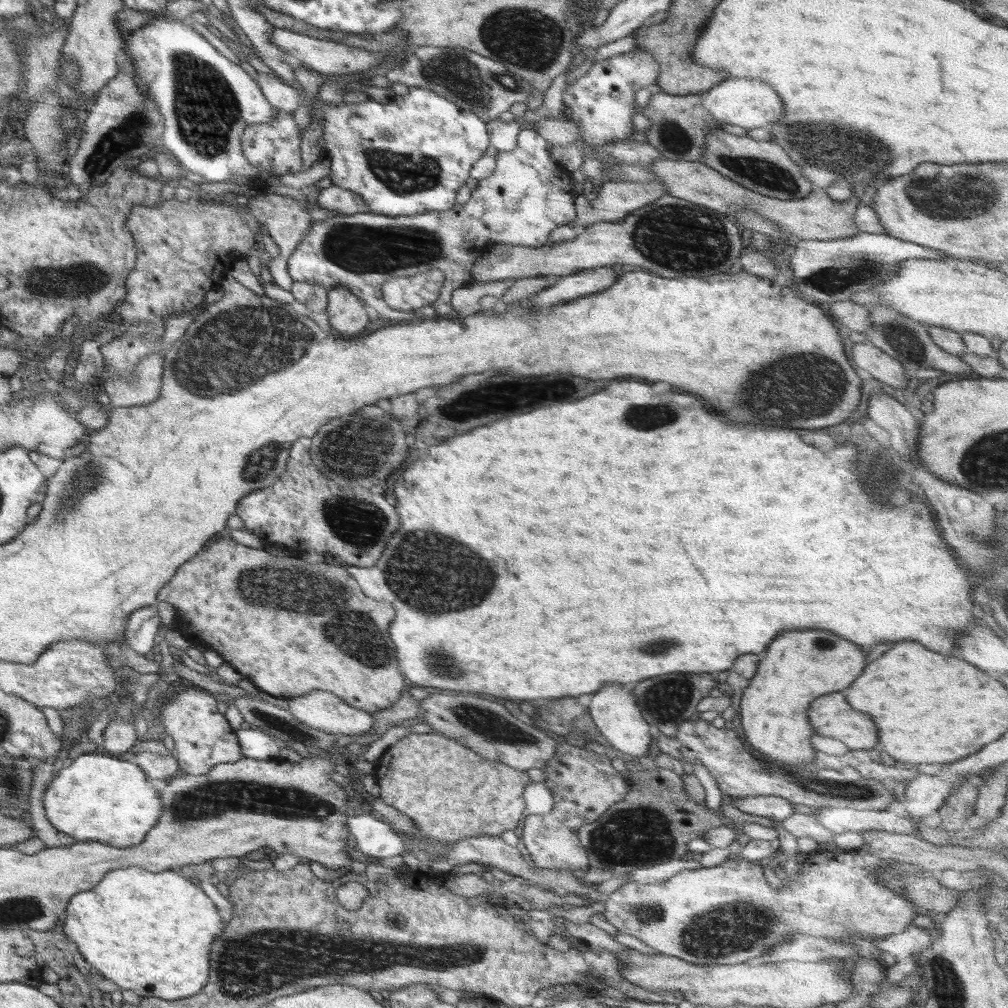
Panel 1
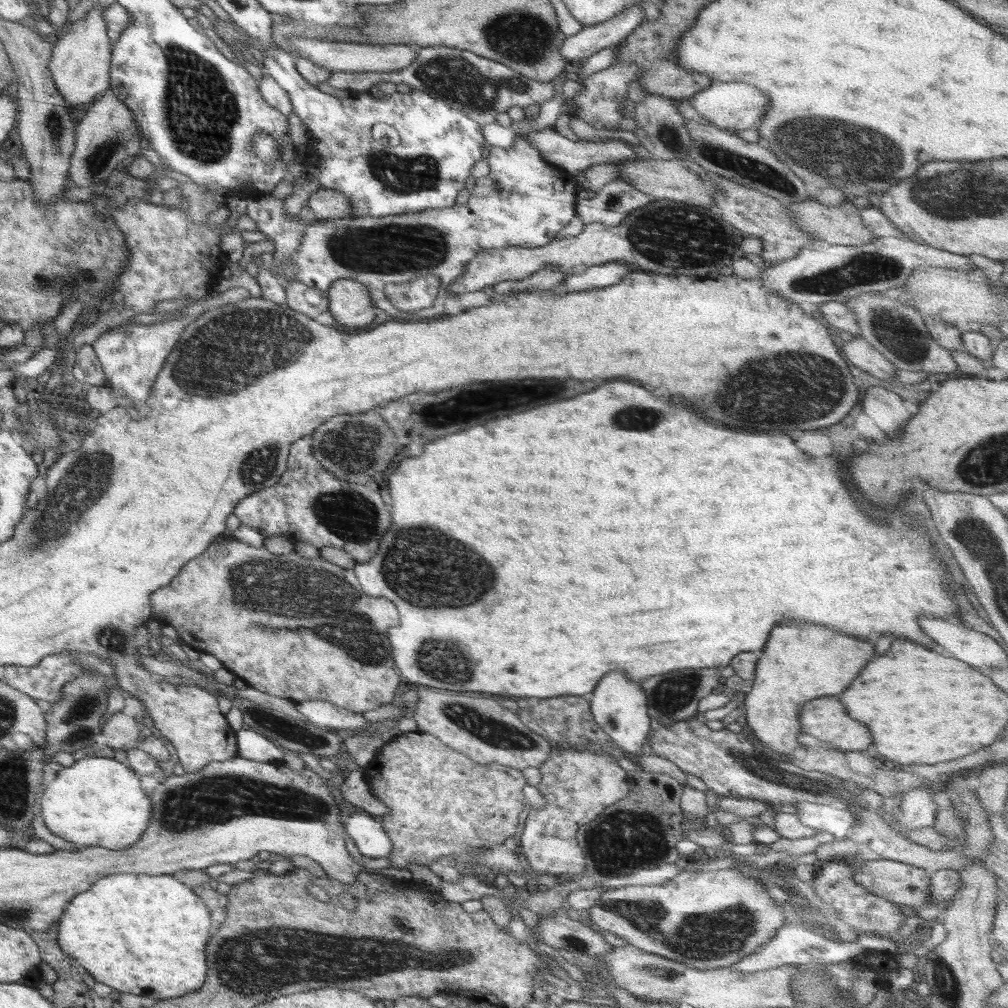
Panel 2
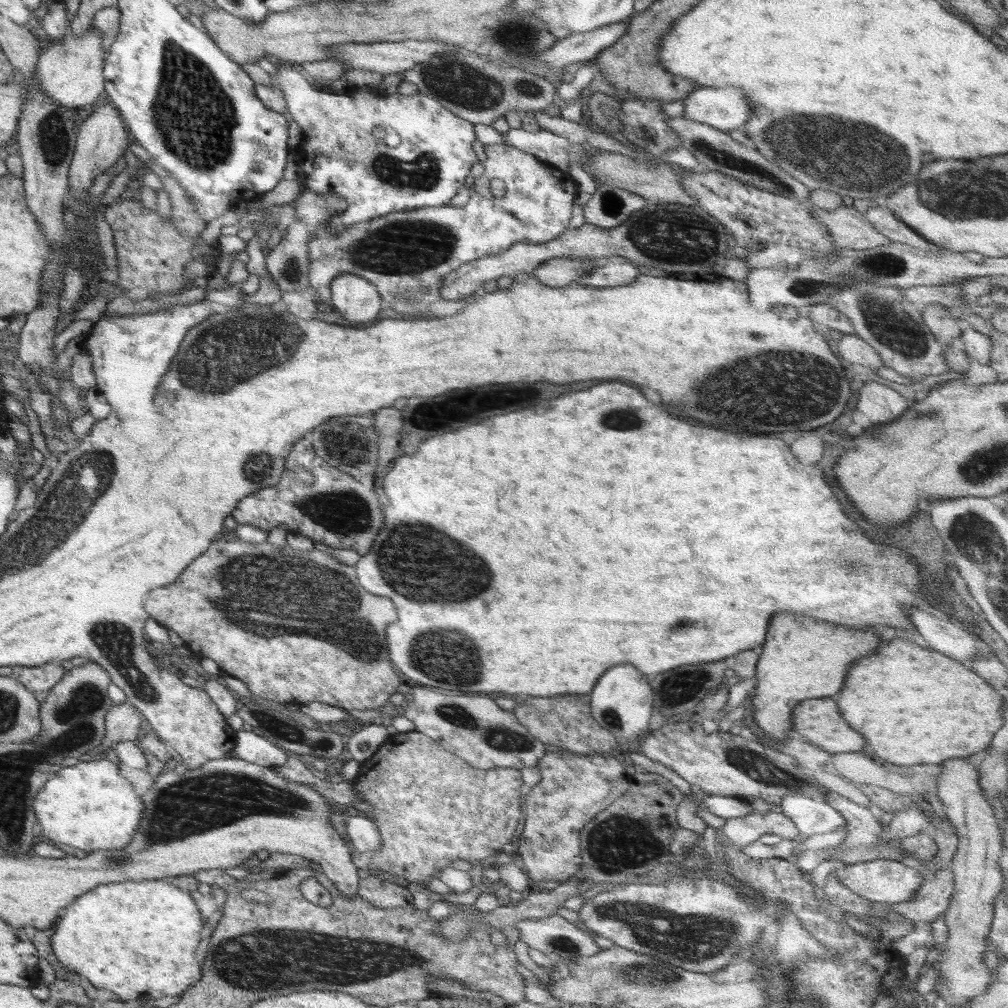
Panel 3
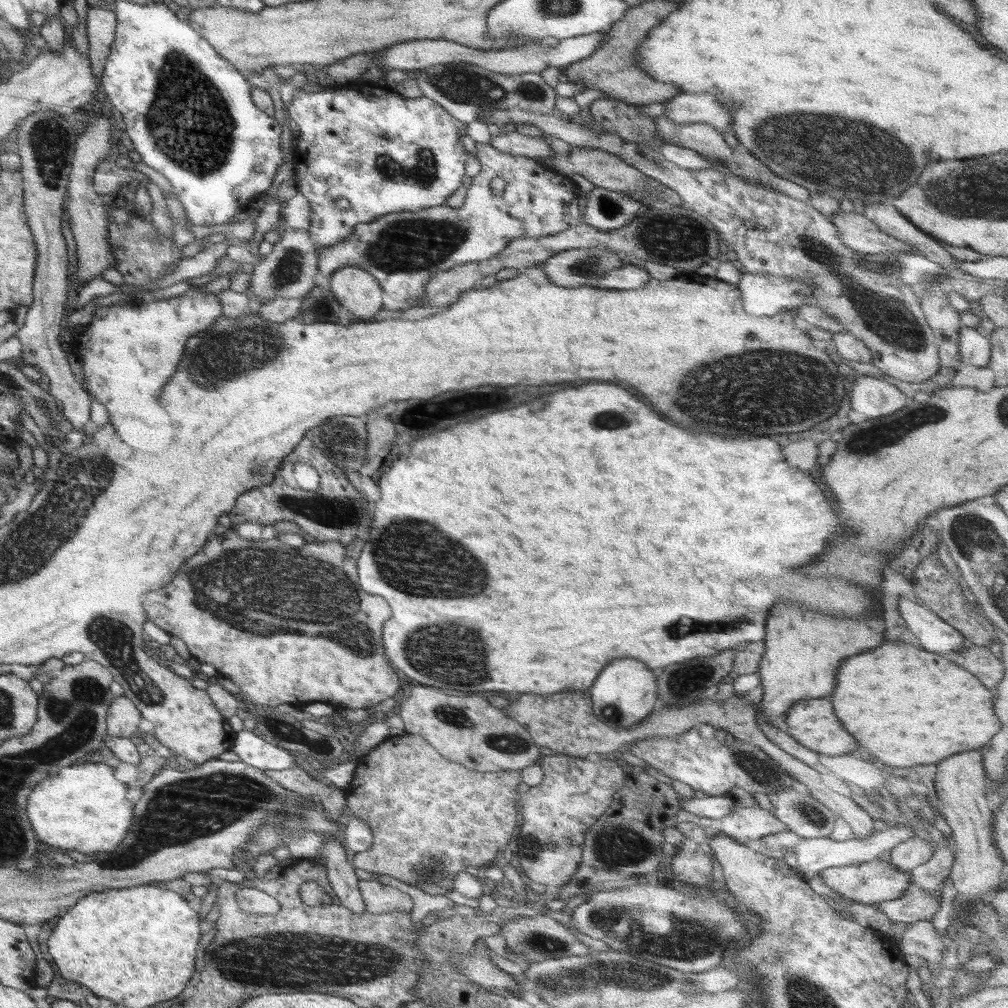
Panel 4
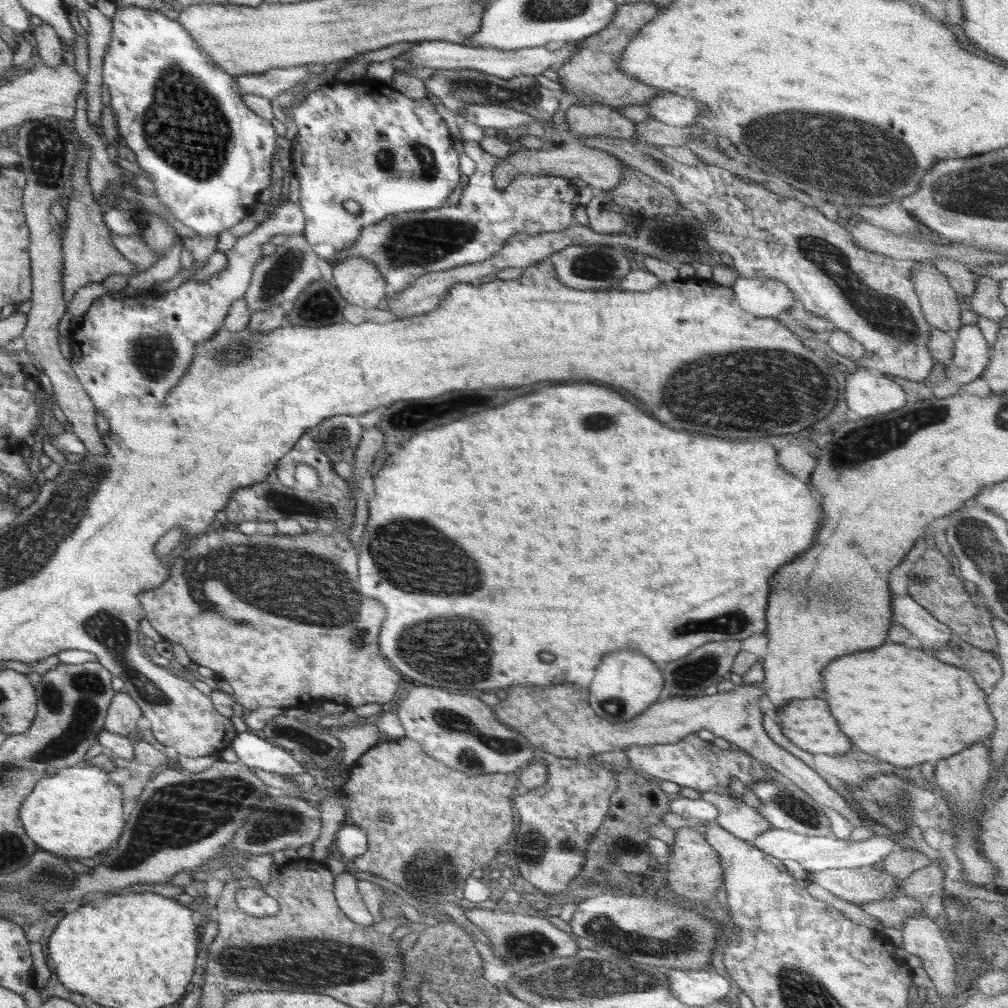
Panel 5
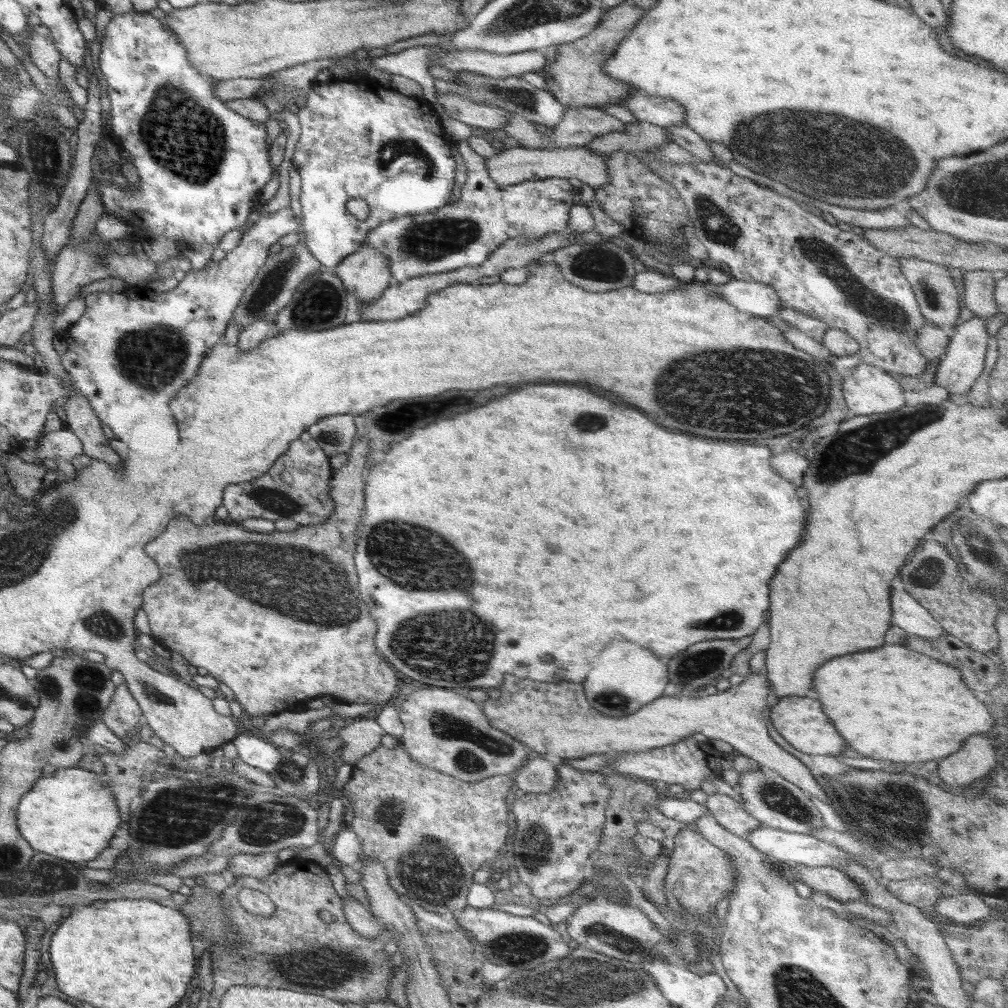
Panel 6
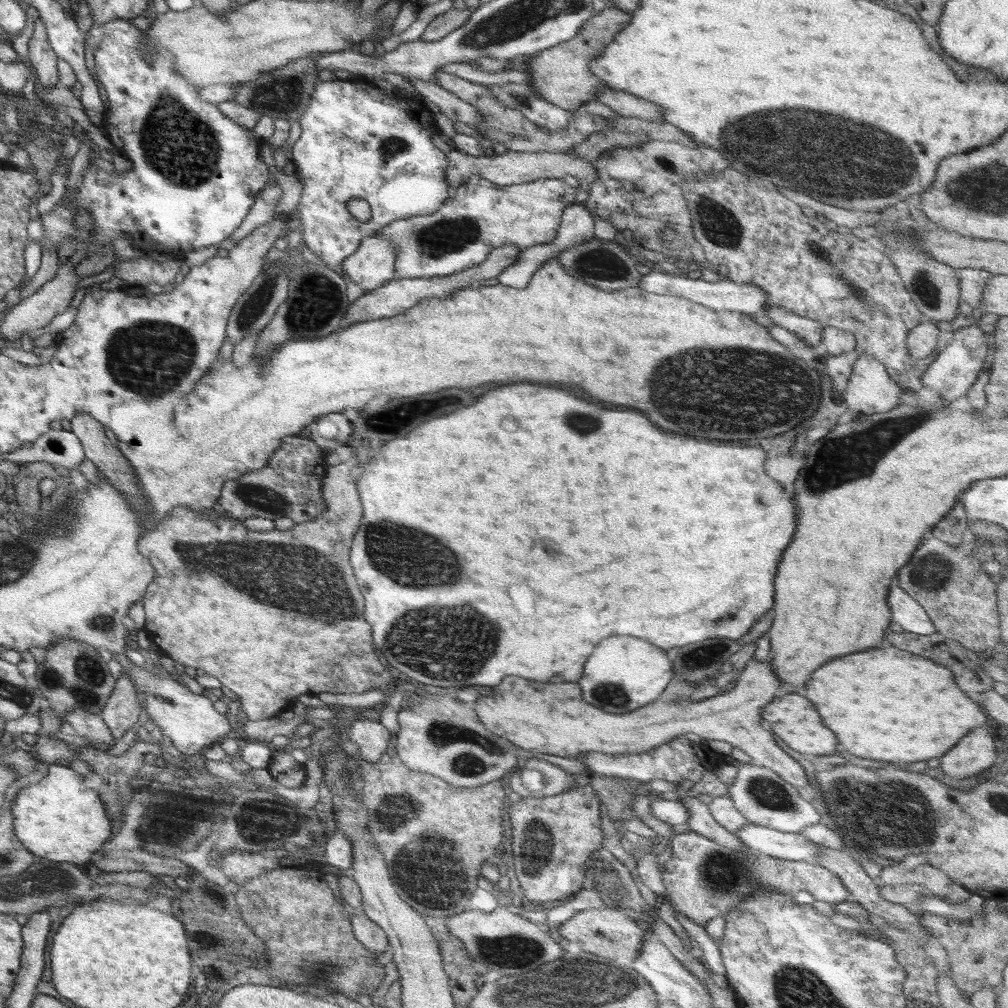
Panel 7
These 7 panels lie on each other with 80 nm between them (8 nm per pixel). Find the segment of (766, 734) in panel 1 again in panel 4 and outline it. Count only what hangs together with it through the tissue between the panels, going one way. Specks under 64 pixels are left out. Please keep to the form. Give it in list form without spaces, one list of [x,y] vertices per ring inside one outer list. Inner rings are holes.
[[[778,602],[767,618],[763,643],[766,650],[760,660],[760,684],[764,690],[759,703],[769,723],[773,718],[784,720],[786,711],[796,702],[826,697],[834,690],[834,672],[848,656],[866,652],[884,642],[884,618],[866,614],[858,620],[818,616],[804,604]]]

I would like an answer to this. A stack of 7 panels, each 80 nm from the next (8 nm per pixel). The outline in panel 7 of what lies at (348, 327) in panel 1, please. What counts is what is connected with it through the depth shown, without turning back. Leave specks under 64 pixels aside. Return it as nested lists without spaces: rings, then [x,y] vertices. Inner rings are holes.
[[[377,233],[362,239],[356,252],[342,262],[346,276],[355,281],[364,293],[376,290],[395,274],[394,245]]]

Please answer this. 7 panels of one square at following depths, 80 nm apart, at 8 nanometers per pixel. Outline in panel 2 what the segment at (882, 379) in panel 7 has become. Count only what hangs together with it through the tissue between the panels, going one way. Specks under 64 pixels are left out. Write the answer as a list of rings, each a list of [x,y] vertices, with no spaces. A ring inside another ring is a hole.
[[[869,386],[864,394],[862,411],[876,426],[890,437],[895,437],[912,418],[900,396],[878,386]]]

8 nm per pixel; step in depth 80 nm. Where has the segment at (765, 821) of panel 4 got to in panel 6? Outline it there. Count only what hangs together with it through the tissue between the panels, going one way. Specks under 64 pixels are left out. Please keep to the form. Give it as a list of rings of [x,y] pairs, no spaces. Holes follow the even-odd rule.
[[[719,792],[710,795],[706,804],[711,815],[726,830],[743,837],[747,832],[757,829],[761,822],[754,816],[750,816],[740,802],[726,794]]]

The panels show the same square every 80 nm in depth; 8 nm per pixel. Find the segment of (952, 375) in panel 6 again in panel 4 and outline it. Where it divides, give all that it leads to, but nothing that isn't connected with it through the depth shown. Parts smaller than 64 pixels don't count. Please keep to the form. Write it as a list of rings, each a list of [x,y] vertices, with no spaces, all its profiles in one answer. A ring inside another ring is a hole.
[[[962,326],[957,347],[964,365],[986,367],[989,363],[991,342],[980,329]]]

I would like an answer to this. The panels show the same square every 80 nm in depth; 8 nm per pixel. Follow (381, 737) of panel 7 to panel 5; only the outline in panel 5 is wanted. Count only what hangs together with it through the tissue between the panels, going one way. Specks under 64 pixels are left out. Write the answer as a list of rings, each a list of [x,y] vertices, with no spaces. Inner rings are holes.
[[[363,720],[362,725],[335,729],[332,736],[343,743],[343,756],[338,759],[343,765],[351,766],[365,752],[379,743],[379,728],[372,722]]]

